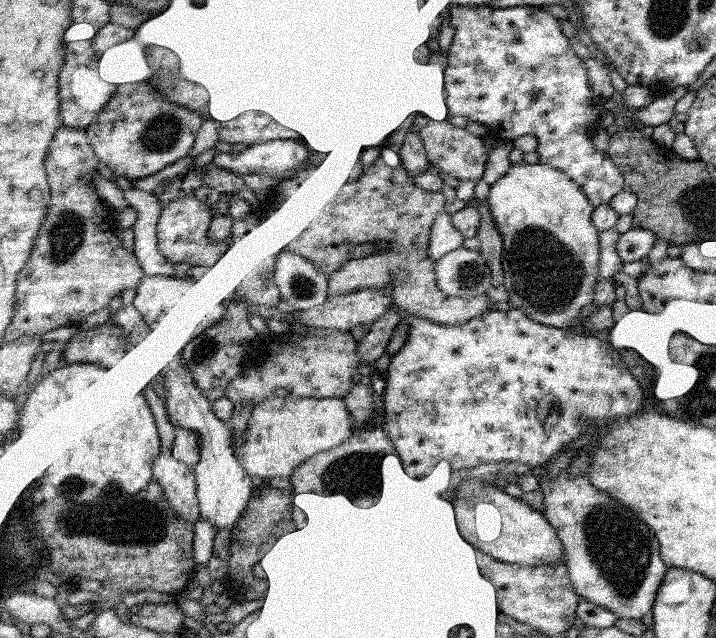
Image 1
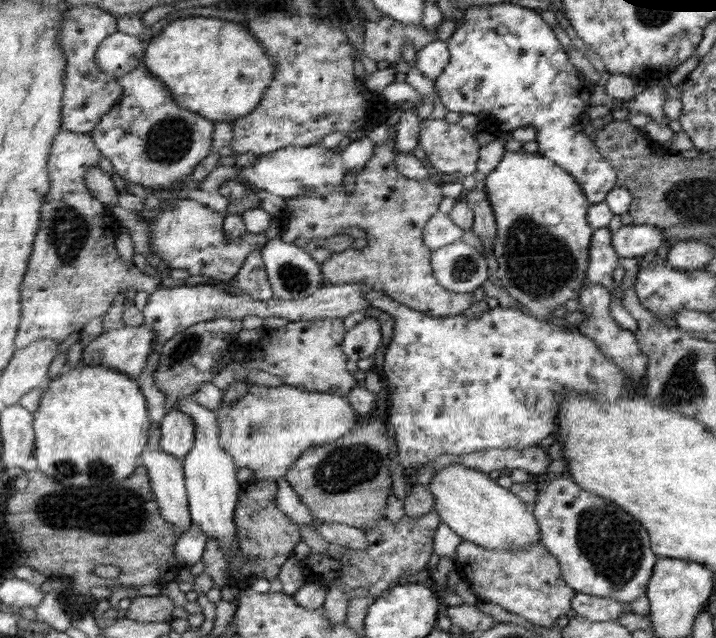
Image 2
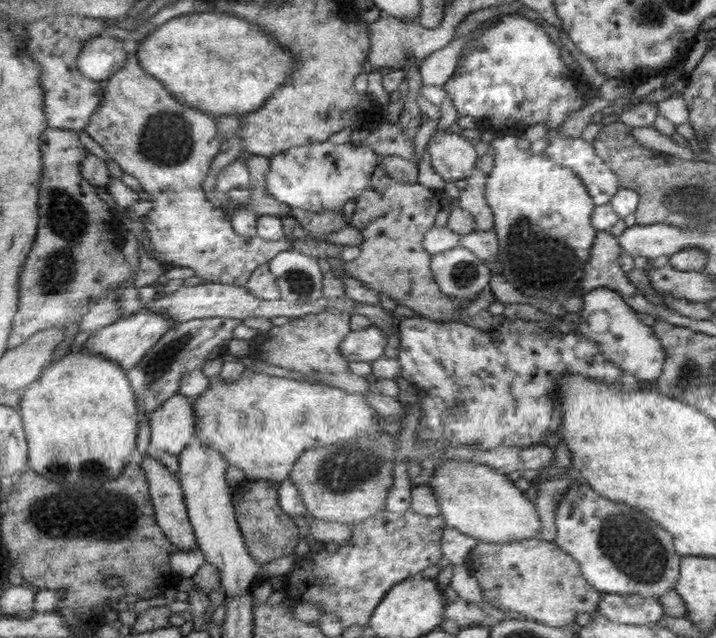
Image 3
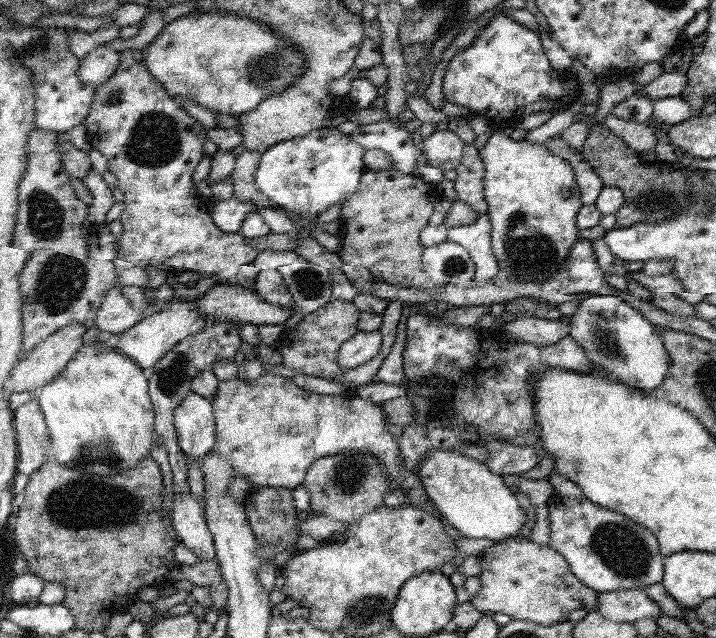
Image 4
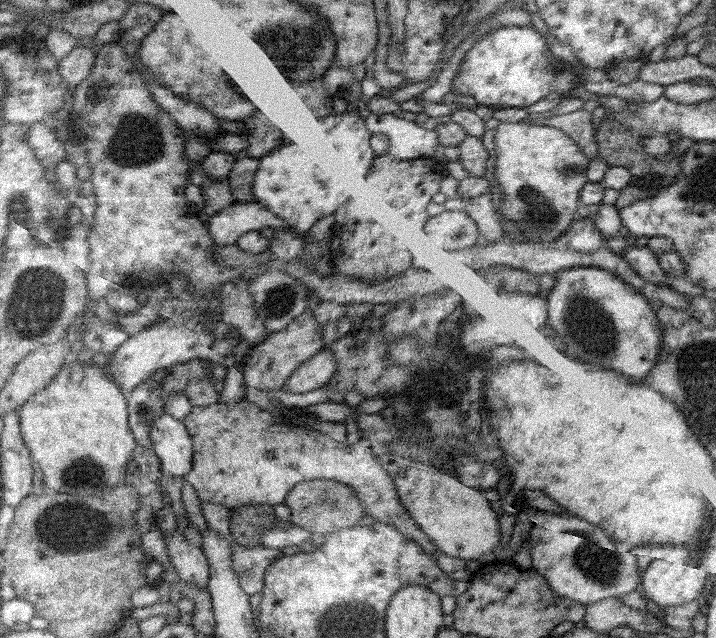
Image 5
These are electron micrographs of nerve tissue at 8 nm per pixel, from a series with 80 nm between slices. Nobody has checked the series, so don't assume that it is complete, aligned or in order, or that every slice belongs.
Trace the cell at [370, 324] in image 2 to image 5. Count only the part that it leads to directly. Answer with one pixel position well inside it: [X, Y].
[318, 370]

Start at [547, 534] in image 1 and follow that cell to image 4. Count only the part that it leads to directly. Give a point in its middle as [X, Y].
[470, 497]

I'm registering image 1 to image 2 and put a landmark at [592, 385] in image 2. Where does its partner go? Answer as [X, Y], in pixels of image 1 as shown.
[602, 393]

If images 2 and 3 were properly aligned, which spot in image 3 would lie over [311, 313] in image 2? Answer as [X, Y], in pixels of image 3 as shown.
[315, 313]

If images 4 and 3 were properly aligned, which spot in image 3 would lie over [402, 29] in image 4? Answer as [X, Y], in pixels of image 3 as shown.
[418, 34]

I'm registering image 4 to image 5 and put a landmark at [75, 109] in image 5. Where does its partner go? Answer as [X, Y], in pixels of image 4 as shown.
[93, 115]

